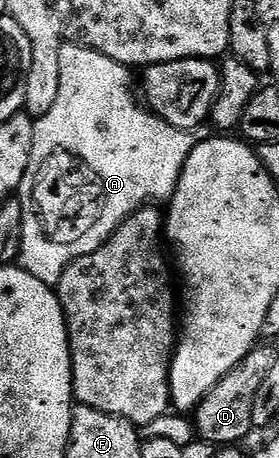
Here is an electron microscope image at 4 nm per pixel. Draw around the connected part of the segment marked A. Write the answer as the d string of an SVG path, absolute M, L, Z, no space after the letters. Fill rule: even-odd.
M64 43L61 47L61 87L57 91L57 99L53 102L49 115L35 121L29 167L17 190L17 199L23 212L19 261L22 268L27 269L29 275L41 279L41 283L52 287L58 286L59 276L63 274L65 267L81 259L81 255L97 251L97 247L101 247L110 239L113 231L117 231L119 224L128 215L136 213L148 203L170 202L181 179L181 171L189 155L195 150L197 137L194 132L173 127L141 104L136 90L135 93L131 90L131 73L132 70L128 66L117 63L101 55L96 49L87 48L86 45ZM47 175L51 175L57 181L81 181L79 193L55 193L57 197L63 197L65 203L71 201L71 215L89 215L89 213L99 215L99 223L95 225L95 229L89 231L79 243L71 247L47 243L41 237L39 225L35 221L35 217L41 217L41 211L37 215L31 215L31 203L29 203L31 185L33 181L43 181Z

